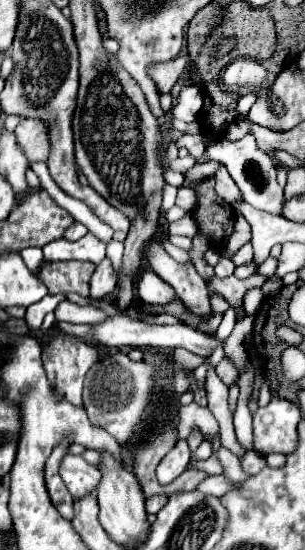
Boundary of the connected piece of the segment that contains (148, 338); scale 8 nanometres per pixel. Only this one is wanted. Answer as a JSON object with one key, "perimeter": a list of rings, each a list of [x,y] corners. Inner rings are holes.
{"perimeter":[[[110,239],[106,241],[108,243],[108,249],[106,249],[106,257],[112,261],[112,265],[116,267],[116,273],[118,273],[118,279],[120,279],[120,291],[118,291],[118,309],[120,313],[108,317],[104,323],[96,325],[94,327],[94,337],[84,337],[84,341],[92,341],[92,343],[100,343],[100,345],[106,345],[106,347],[168,347],[168,349],[176,349],[176,347],[184,347],[196,355],[202,355],[202,357],[210,357],[214,353],[216,347],[222,347],[224,341],[220,341],[216,337],[216,333],[202,333],[198,329],[192,329],[188,325],[150,325],[150,323],[142,323],[142,321],[134,321],[130,317],[124,315],[124,309],[130,305],[130,297],[134,295],[132,293],[132,279],[128,277],[122,277],[120,275],[120,259],[122,259],[122,251],[124,251],[124,245]]]}

